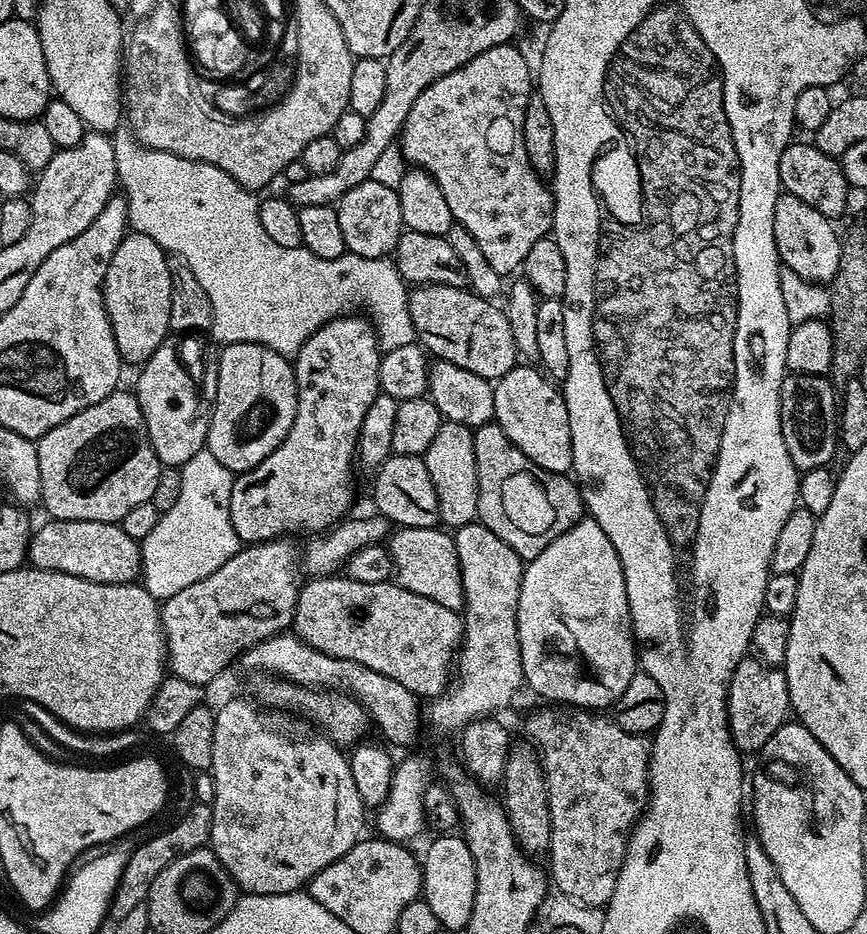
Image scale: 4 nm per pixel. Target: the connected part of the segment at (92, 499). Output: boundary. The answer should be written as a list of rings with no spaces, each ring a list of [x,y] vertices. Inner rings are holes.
[[[114,391],[102,398],[102,402],[94,402],[94,406],[86,406],[86,410],[74,414],[74,418],[66,418],[66,422],[54,426],[54,430],[36,441],[36,449],[38,474],[42,478],[40,500],[49,512],[47,515],[54,520],[119,524],[134,506],[142,506],[142,502],[151,500],[162,467],[148,437],[142,406],[138,406],[131,391]]]

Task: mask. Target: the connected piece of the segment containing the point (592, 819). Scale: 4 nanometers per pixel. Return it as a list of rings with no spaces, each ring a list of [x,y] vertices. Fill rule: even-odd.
[[[544,706],[537,712],[532,712],[528,716],[528,721],[524,724],[524,732],[527,743],[536,750],[536,755],[540,758],[540,765],[544,771],[544,781],[548,787],[548,801],[550,802],[550,818],[552,819],[552,843],[550,845],[550,857],[552,856],[552,872],[550,868],[550,880],[555,891],[561,896],[574,898],[580,904],[589,904],[592,908],[604,908],[608,899],[614,894],[616,889],[616,879],[620,873],[620,867],[624,861],[624,855],[628,849],[628,837],[636,821],[644,815],[644,810],[648,802],[648,758],[650,755],[650,740],[647,735],[639,732],[627,732],[622,730],[622,726],[616,724],[615,719],[606,717],[596,710],[578,708],[575,706]]]

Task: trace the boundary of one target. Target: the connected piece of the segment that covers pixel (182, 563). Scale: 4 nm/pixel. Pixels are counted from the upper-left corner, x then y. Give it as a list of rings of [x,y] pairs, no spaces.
[[[207,450],[194,454],[190,462],[186,462],[180,468],[182,478],[182,490],[178,493],[178,502],[170,506],[160,514],[160,521],[146,534],[146,538],[140,544],[140,570],[142,573],[142,583],[148,593],[158,602],[163,602],[178,594],[178,590],[186,590],[186,586],[191,586],[194,582],[202,582],[202,578],[214,574],[218,566],[226,566],[230,558],[240,551],[242,541],[238,534],[234,534],[234,526],[230,522],[230,490],[234,473],[226,470],[214,454]]]

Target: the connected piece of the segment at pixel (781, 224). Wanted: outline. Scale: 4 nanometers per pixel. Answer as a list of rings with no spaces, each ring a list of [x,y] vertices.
[[[781,194],[774,206],[774,242],[776,255],[783,267],[797,272],[814,284],[831,282],[840,261],[841,237],[836,237],[833,221],[818,214],[814,206],[806,206],[802,198]]]

